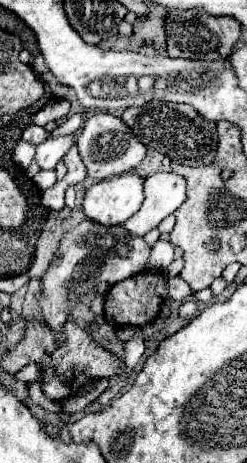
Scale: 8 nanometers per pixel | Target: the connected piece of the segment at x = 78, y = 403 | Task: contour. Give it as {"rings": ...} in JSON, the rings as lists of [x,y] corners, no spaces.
{"rings":[[[102,379],[102,383],[92,391],[92,393],[88,393],[88,395],[74,395],[74,397],[70,397],[70,399],[66,399],[64,403],[62,403],[62,407],[68,411],[68,413],[80,413],[80,411],[84,411],[84,407],[88,405],[88,403],[92,403],[104,389],[106,389],[106,385],[109,385],[109,379]]]}

